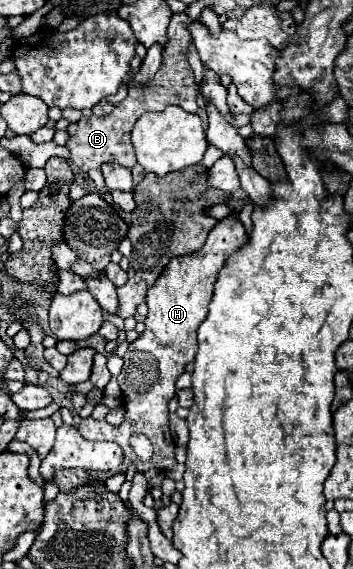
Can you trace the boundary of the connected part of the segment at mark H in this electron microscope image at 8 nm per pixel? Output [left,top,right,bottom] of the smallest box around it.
[78,218,246,472]

